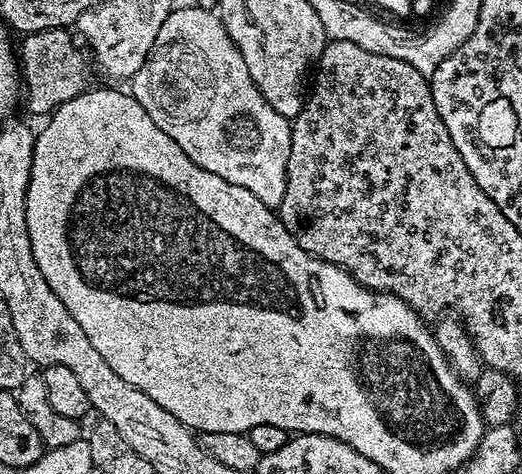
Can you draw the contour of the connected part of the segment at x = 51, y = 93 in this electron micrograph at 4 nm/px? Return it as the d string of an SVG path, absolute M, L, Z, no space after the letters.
M67 28L46 30L26 35L22 39L23 43L21 41L18 43L21 86L25 91L25 106L27 102L29 113L50 116L61 104L73 100L78 94L85 93L92 85L92 59L88 51L77 41L76 35L71 33L72 31Z

